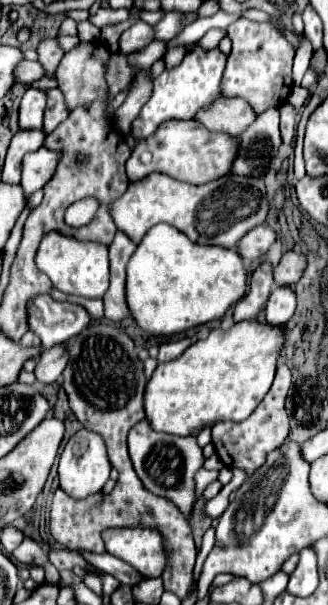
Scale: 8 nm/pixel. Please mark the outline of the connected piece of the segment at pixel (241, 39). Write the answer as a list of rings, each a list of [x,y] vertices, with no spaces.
[[[237,20],[227,28],[227,36],[233,42],[225,76],[223,76],[223,92],[225,96],[243,98],[247,100],[255,112],[263,112],[271,106],[285,104],[293,80],[291,80],[291,64],[295,50],[293,46],[281,36],[281,32],[265,22],[253,22],[253,20]]]

